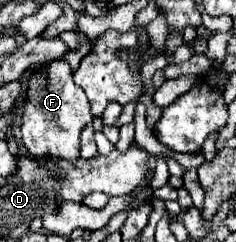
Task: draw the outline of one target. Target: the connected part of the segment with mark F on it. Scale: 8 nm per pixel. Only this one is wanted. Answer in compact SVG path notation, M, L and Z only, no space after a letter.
M52 60L32 70L24 88L22 104L22 144L36 160L62 158L76 162L80 158L80 132L92 122L86 94L74 84L72 68L64 60Z

